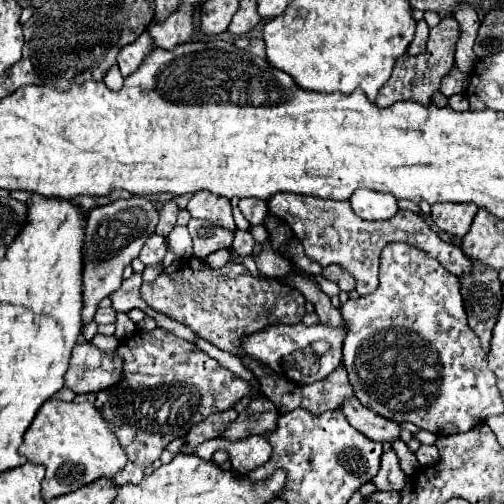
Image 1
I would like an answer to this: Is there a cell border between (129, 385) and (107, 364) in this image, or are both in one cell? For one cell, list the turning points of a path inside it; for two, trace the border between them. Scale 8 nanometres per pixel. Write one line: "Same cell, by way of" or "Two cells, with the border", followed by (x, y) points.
Two cells, with the border (77, 394), (87, 394), (102, 391), (103, 389), (108, 389), (109, 387), (116, 385), (121, 380), (122, 361), (116, 353)

